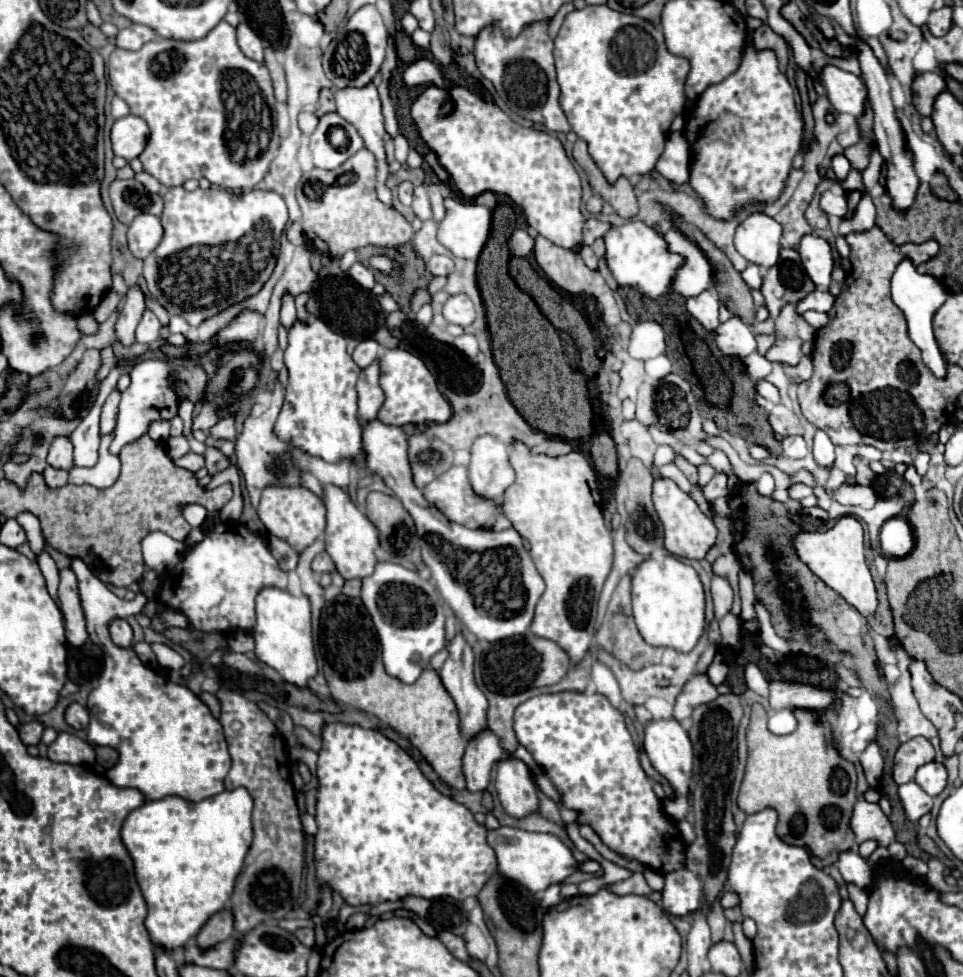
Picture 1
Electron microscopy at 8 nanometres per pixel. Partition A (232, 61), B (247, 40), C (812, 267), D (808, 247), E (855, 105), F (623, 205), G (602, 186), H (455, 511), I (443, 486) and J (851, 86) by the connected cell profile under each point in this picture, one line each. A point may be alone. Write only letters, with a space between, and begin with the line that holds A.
A
B
C D
E J
F G
H I

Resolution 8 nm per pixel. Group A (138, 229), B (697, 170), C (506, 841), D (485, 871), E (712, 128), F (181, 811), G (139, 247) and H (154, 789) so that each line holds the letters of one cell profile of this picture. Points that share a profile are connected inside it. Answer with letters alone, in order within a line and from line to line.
A G
B E
C
D
F
H

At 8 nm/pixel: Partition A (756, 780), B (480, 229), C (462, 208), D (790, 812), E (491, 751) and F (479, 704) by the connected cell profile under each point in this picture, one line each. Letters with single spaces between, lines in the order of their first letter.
A D
B C
E
F

